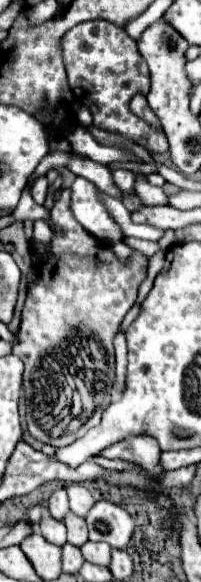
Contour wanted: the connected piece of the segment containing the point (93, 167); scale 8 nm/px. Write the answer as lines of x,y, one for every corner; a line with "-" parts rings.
82,159
70,161
66,167
68,167
74,175
82,175
82,177
90,179
92,183
96,183
106,195
112,195
114,199
120,199
120,191
116,191
116,187
114,187
116,183
112,183
112,177
110,177
108,167
98,165
98,163
94,163
94,161
90,161
90,159
86,159
86,161
82,161

